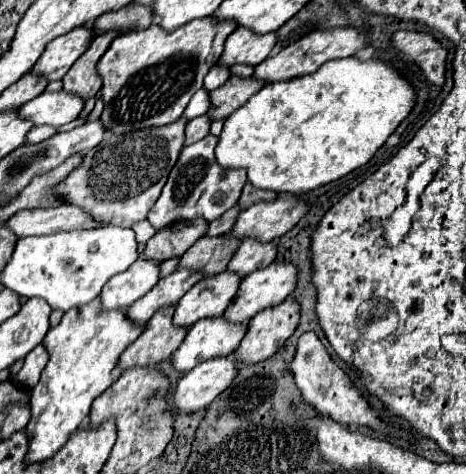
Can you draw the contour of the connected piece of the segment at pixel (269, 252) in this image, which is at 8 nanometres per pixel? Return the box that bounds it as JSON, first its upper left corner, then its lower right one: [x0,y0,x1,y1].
[229,239,277,277]

